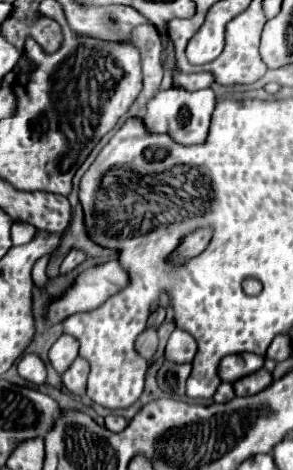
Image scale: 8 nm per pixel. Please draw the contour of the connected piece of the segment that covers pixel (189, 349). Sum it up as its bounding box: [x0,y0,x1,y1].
[165,329,197,363]

